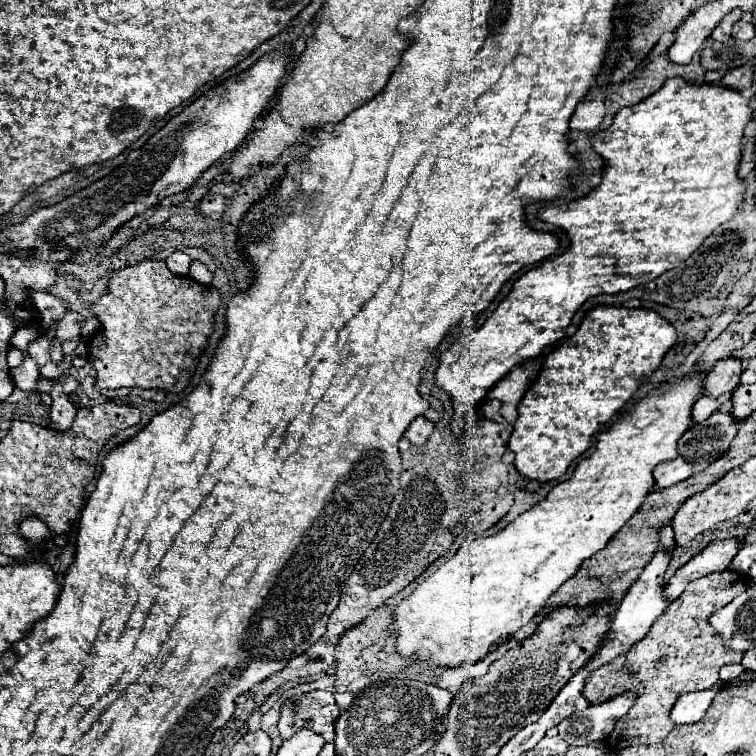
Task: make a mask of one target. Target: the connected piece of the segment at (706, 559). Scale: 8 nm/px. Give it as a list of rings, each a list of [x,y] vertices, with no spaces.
[[[725,539],[725,541],[711,541],[701,553],[697,553],[689,563],[685,563],[665,585],[665,599],[677,599],[685,587],[709,573],[721,573],[729,569],[731,561],[735,559],[737,551],[743,547],[741,539]]]

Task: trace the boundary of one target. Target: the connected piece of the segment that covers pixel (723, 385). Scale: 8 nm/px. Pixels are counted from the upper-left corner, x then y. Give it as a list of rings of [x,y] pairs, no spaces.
[[[729,357],[717,361],[717,365],[709,371],[705,379],[705,395],[709,397],[719,397],[723,393],[731,393],[741,379],[743,373],[743,361]]]

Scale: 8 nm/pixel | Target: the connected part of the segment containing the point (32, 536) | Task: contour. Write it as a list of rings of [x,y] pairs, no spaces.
[[[25,519],[21,525],[19,525],[19,531],[25,539],[29,539],[33,545],[39,545],[45,537],[49,537],[49,529],[43,521],[39,519]]]

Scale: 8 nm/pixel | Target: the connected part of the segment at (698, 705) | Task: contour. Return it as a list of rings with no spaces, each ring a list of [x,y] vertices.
[[[721,683],[713,689],[707,691],[697,691],[697,693],[685,693],[679,697],[671,711],[671,719],[675,725],[691,725],[703,719],[705,711],[709,709],[715,693],[721,689]]]

